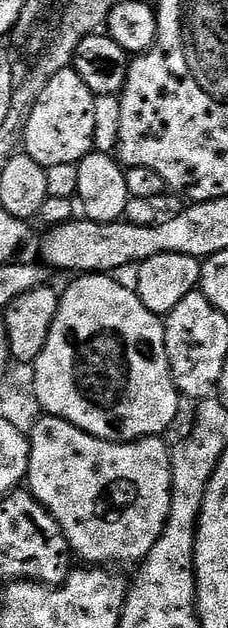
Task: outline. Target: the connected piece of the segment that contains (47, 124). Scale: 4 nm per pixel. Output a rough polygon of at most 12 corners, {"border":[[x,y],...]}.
{"border":[[73,69],[41,89],[22,150],[48,169],[93,151],[95,97]]}

